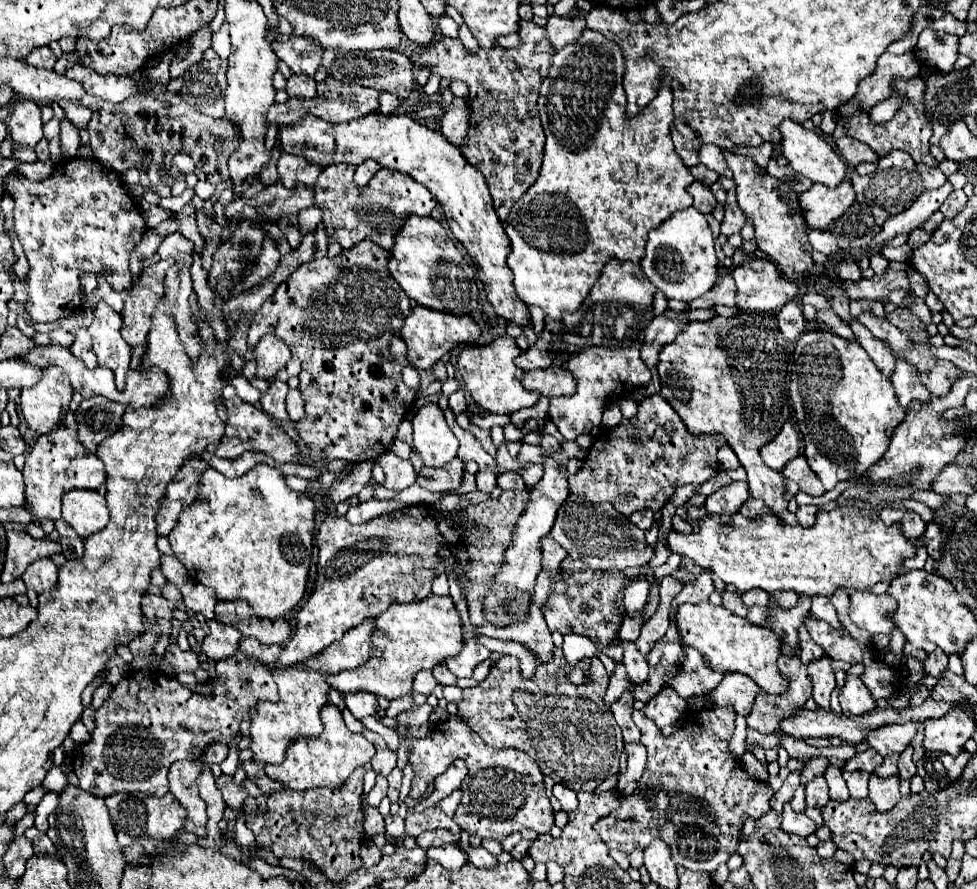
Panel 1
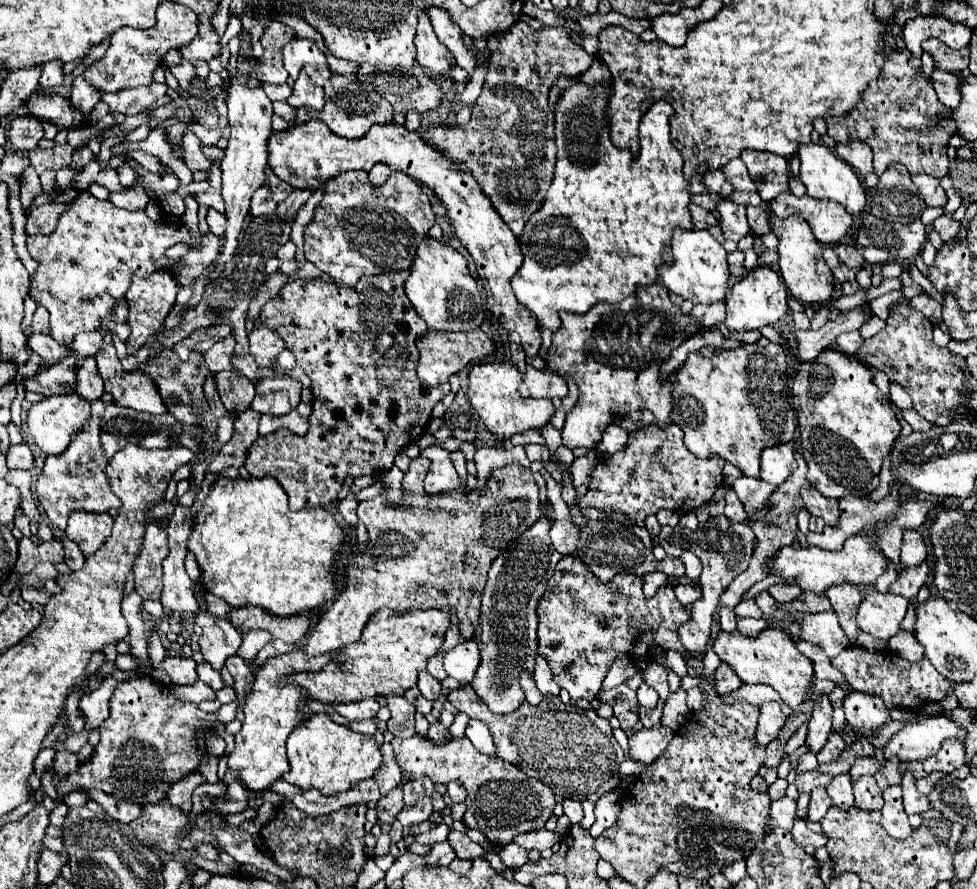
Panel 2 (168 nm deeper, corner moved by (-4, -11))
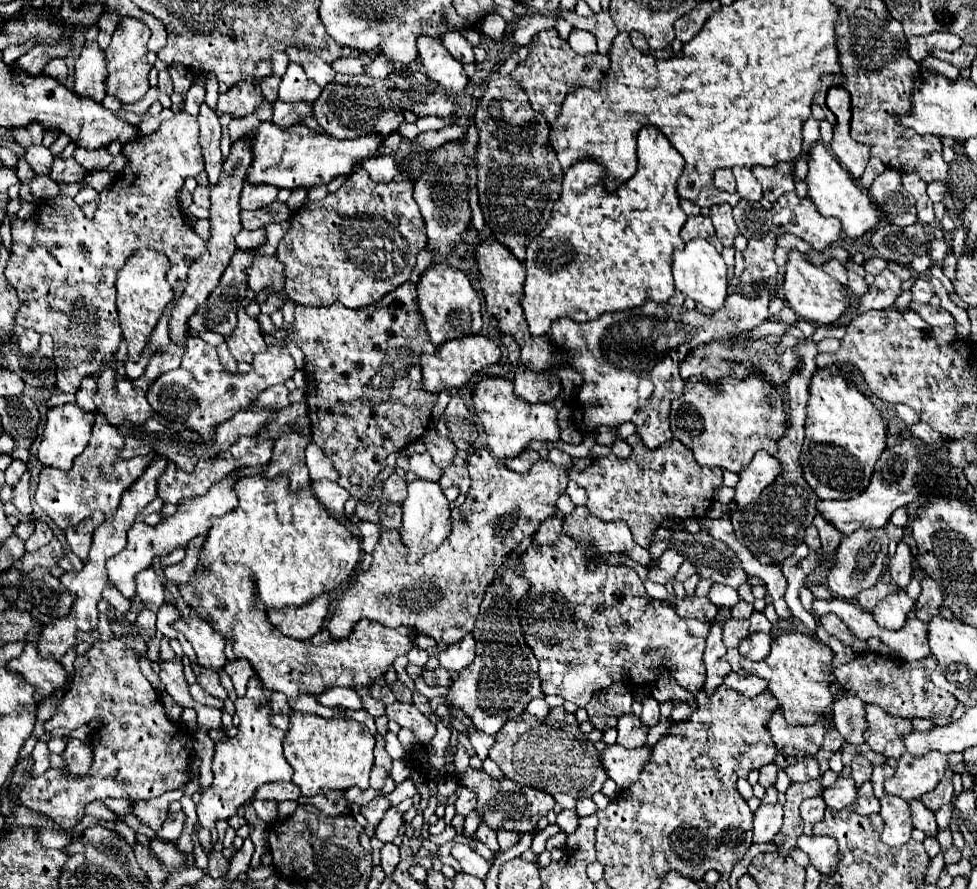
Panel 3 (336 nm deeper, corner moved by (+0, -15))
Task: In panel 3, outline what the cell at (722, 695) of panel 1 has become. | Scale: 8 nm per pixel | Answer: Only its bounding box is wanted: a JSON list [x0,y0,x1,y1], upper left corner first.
[767,709,829,755]

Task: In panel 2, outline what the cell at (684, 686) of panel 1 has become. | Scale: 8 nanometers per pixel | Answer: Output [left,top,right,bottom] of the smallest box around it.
[713,663,743,695]

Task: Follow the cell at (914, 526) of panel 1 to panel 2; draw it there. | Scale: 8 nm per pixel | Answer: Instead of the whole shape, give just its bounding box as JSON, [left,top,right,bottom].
[901,531,927,567]

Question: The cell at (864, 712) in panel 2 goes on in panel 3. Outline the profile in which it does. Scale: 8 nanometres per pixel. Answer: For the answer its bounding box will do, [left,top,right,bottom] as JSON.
[863,705,913,759]

